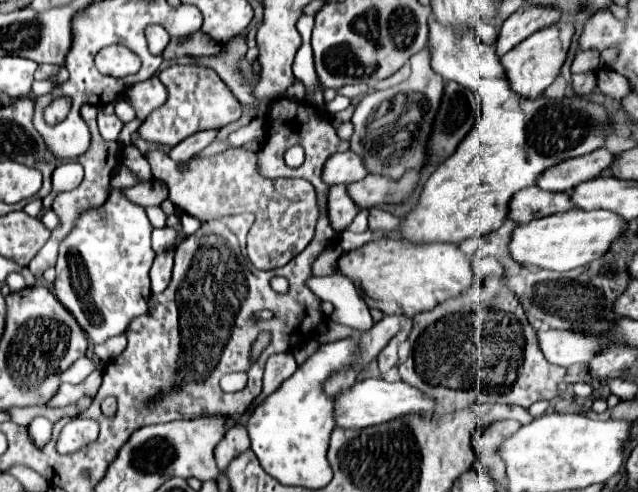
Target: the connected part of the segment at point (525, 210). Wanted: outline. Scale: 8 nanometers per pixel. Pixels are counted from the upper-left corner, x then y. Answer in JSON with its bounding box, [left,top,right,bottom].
[511,187,575,225]

